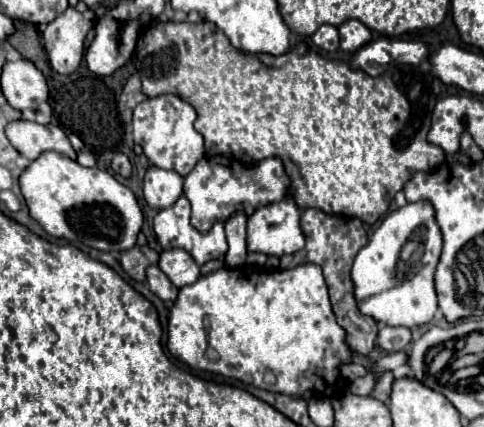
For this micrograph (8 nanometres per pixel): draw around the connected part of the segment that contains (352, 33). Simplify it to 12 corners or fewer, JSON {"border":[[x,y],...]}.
{"border":[[356,19],[342,23],[340,47],[358,51],[372,31]]}

